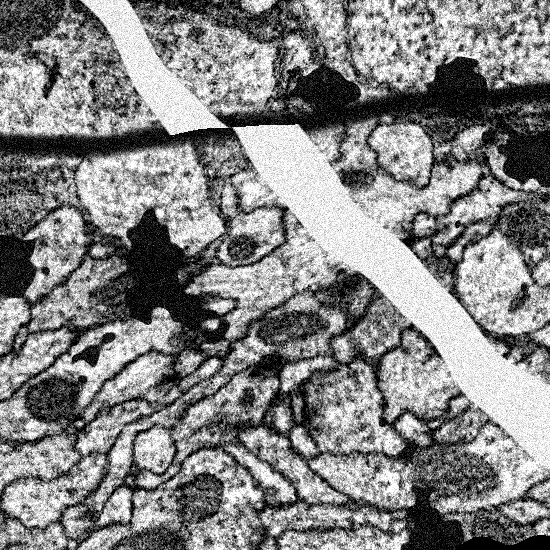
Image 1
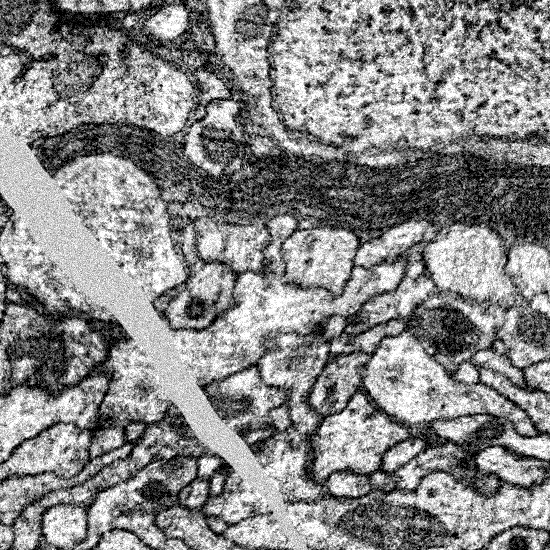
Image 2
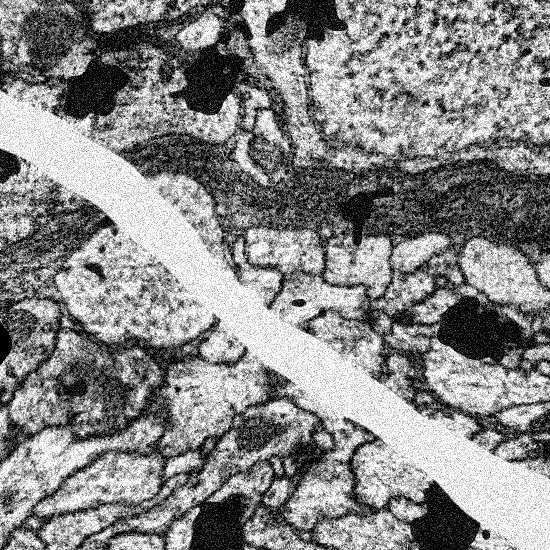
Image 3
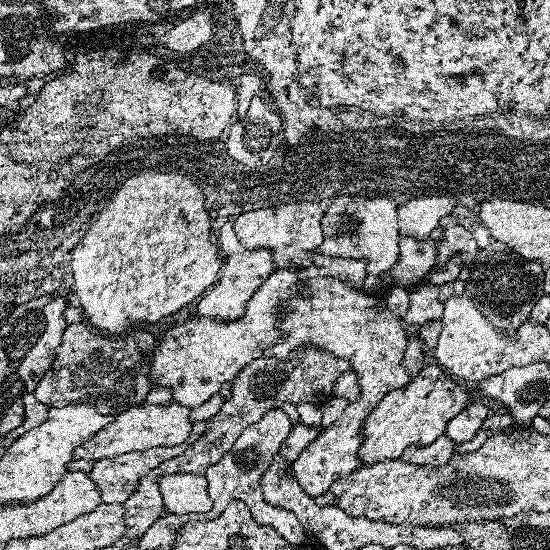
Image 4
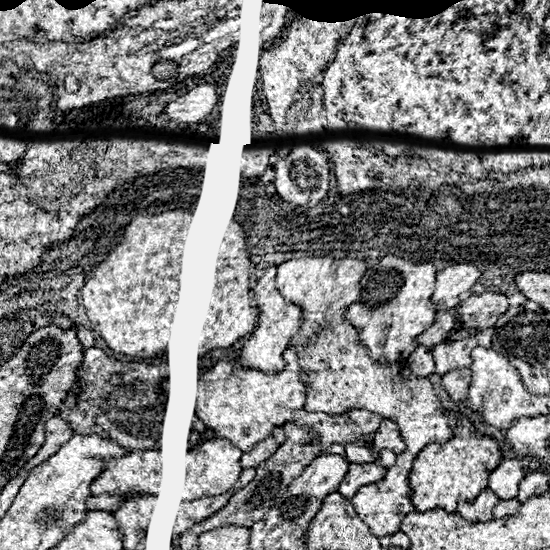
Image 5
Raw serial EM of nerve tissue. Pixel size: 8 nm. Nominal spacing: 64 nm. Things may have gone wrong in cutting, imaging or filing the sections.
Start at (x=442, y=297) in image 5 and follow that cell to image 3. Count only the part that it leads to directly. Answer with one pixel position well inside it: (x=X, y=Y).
(x=408, y=257)

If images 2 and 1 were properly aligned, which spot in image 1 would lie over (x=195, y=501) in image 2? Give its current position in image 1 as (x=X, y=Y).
(x=285, y=418)

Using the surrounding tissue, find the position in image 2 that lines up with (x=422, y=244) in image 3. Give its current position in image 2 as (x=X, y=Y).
(x=390, y=243)

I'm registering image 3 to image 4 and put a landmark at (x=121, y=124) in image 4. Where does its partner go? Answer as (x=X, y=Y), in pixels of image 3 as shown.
(x=133, y=127)

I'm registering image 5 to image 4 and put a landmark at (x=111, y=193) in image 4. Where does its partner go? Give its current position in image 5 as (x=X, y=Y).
(x=111, y=229)

